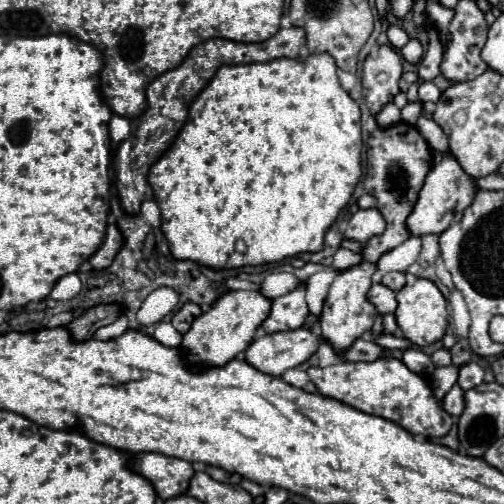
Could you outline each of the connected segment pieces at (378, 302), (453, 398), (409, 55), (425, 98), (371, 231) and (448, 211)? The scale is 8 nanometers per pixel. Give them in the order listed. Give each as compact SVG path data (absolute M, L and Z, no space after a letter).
M372 284L372 288L368 290L368 300L376 306L376 310L380 314L388 314L388 312L396 312L396 292L390 290L388 286L382 284Z
M454 384L454 388L444 396L442 408L450 416L460 416L462 414L462 410L464 410L464 390L458 384Z
M410 40L404 48L402 48L402 58L410 64L418 64L418 60L422 58L422 44L418 40Z
M422 82L418 88L418 94L422 102L436 102L440 98L440 90L432 82Z
M376 208L358 210L358 212L350 218L350 222L348 222L348 228L346 228L344 238L356 240L356 242L364 244L364 242L370 240L372 236L382 234L384 228L386 228L386 222L384 222L382 214L380 214Z
M444 152L440 164L434 164L434 168L428 172L424 188L420 190L420 196L418 196L418 204L406 220L410 232L414 236L442 234L450 226L454 212L462 212L466 206L470 206L470 202L474 202L476 192L478 188L474 184L474 178L462 170L462 166L452 156L452 152Z

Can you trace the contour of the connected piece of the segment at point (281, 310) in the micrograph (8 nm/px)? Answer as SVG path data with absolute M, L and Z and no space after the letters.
M298 284L288 294L272 300L270 316L264 320L262 328L266 332L284 332L304 326L310 310L306 304L306 284Z

